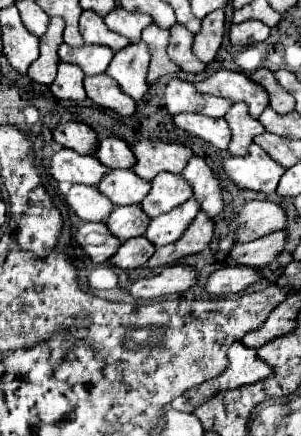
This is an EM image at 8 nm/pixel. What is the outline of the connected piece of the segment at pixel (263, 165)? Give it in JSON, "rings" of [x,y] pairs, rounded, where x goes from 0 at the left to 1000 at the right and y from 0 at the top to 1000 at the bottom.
{"rings":[[[847,328],[834,333],[827,356],[761,360],[741,369],[741,383],[787,429],[874,443],[907,443],[920,433],[920,420],[947,388],[927,374],[914,374],[887,356],[887,346],[874,346],[874,337]]]}

